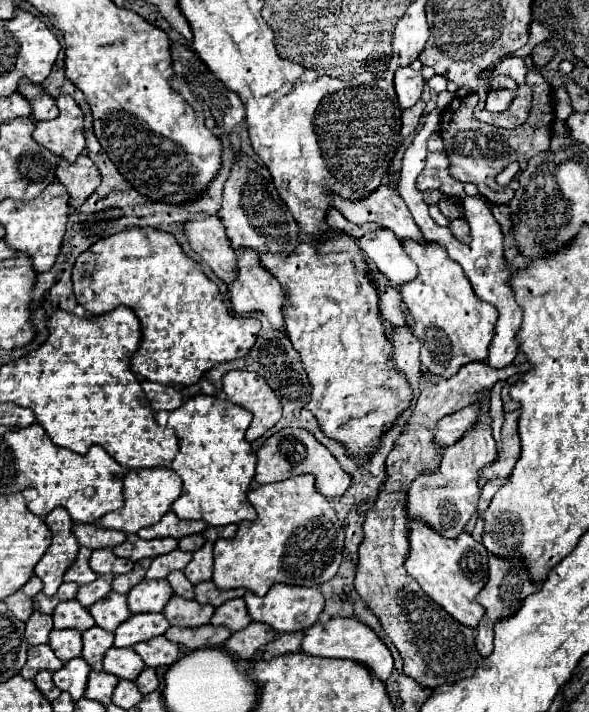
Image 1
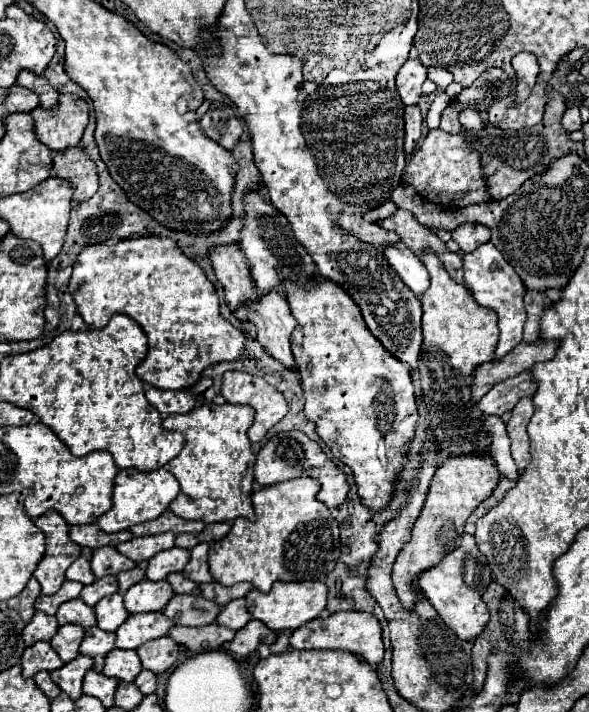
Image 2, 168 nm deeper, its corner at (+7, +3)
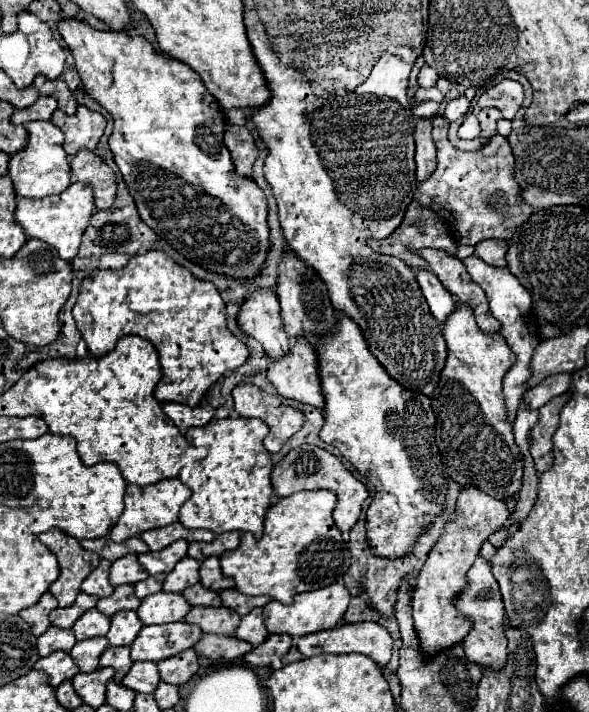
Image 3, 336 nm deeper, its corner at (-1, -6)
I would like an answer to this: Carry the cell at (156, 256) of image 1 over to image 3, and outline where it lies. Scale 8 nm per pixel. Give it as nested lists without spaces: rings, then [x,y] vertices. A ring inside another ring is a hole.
[[[162,250],[130,258],[122,270],[94,270],[80,284],[80,296],[74,304],[74,320],[92,354],[106,354],[114,348],[116,338],[138,334],[154,344],[160,356],[162,378],[156,384],[154,396],[158,402],[180,402],[198,406],[206,390],[230,370],[240,368],[248,360],[248,346],[226,328],[226,304],[212,282],[196,278],[188,268],[176,264]]]

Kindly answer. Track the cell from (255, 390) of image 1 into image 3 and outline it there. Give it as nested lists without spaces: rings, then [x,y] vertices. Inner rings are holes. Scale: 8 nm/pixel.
[[[238,384],[232,390],[234,408],[240,416],[260,418],[270,426],[270,434],[264,438],[268,452],[278,452],[282,444],[302,428],[304,414],[288,404],[280,404],[274,396],[268,396],[256,386]]]

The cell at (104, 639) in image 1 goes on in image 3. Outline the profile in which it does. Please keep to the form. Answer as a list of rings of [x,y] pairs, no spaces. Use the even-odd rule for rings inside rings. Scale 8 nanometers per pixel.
[[[108,646],[104,650],[104,654],[100,656],[100,666],[112,666],[116,670],[114,674],[114,680],[120,682],[122,676],[130,670],[132,666],[132,660],[130,660],[130,646],[122,646],[122,648],[116,648],[116,646]]]

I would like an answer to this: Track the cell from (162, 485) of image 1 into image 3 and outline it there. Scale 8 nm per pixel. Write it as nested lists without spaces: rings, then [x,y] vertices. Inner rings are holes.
[[[168,478],[168,480],[160,480],[156,484],[150,484],[150,486],[134,486],[130,484],[126,488],[126,496],[124,496],[124,512],[122,516],[118,518],[118,522],[114,524],[112,532],[110,532],[110,538],[114,542],[124,542],[132,536],[138,536],[146,530],[152,530],[152,528],[162,528],[162,526],[168,526],[172,522],[178,520],[178,510],[180,506],[190,498],[190,490],[178,480],[178,478]]]

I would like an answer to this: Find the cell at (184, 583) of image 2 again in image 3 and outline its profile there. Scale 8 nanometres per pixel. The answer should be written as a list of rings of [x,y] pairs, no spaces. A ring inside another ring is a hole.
[[[194,584],[188,586],[182,596],[188,600],[190,606],[212,606],[212,604],[220,604],[220,596],[214,590],[204,588],[202,584]]]

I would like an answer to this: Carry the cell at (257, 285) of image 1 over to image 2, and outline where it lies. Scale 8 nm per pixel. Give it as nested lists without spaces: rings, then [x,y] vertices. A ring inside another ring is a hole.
[[[276,291],[268,297],[260,297],[256,305],[244,305],[234,313],[240,321],[256,325],[256,339],[264,351],[280,361],[286,369],[296,371],[296,361],[290,351],[290,335],[296,329],[296,319],[292,317],[288,301]]]

